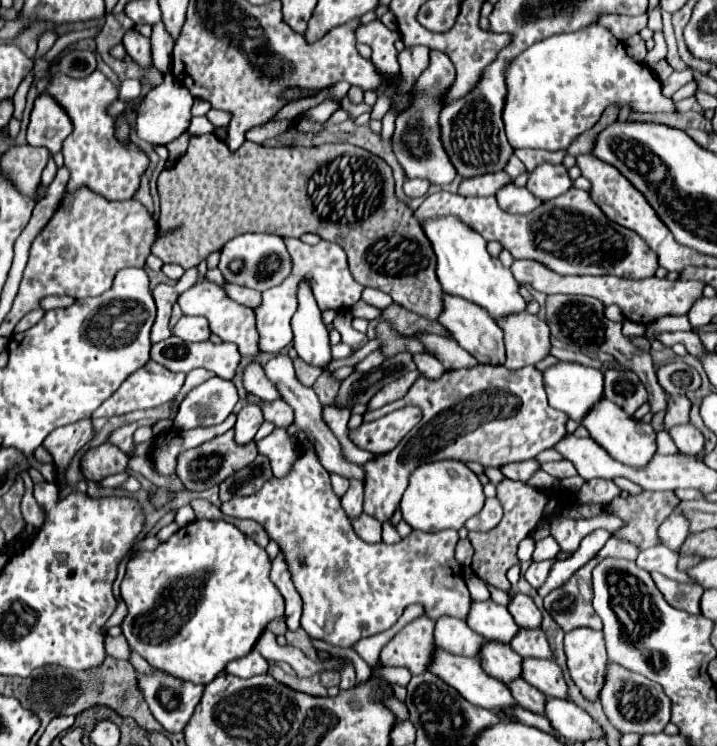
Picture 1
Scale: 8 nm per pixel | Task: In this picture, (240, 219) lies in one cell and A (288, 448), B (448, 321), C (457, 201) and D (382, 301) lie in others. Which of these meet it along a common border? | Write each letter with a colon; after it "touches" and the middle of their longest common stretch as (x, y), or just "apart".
A: apart
B: touches (443, 306)
C: touches (415, 218)
D: touches (381, 291)

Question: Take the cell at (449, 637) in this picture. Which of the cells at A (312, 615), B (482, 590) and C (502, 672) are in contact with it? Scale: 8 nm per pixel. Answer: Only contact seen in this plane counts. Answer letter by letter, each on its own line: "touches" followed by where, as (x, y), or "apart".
A: touches (451, 616)
B: apart
C: touches (480, 649)

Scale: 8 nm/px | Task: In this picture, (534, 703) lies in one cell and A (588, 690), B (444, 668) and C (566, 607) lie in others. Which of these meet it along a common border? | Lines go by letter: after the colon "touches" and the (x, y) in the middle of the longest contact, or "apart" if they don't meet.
A: apart
B: touches (512, 695)
C: apart

